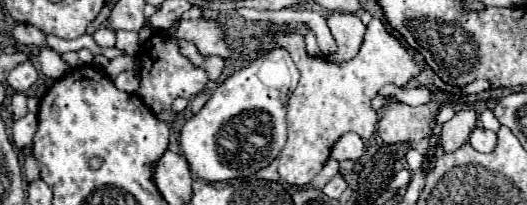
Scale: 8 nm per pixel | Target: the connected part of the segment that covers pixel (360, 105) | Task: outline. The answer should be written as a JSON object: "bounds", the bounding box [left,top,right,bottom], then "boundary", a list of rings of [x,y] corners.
{"bounds":[277,17,421,187],"boundary":[[[377,17],[367,25],[359,55],[341,65],[335,65],[323,57],[307,55],[303,35],[299,31],[291,35],[277,35],[277,45],[285,47],[291,53],[297,69],[301,71],[301,81],[287,101],[289,139],[279,153],[279,175],[287,183],[297,187],[309,185],[309,181],[321,171],[321,167],[329,159],[331,147],[343,133],[355,131],[363,139],[369,139],[373,135],[377,113],[371,109],[371,101],[379,87],[387,83],[405,87],[411,77],[417,77],[421,73],[409,49],[397,37],[393,37],[387,31],[385,23]]]}

